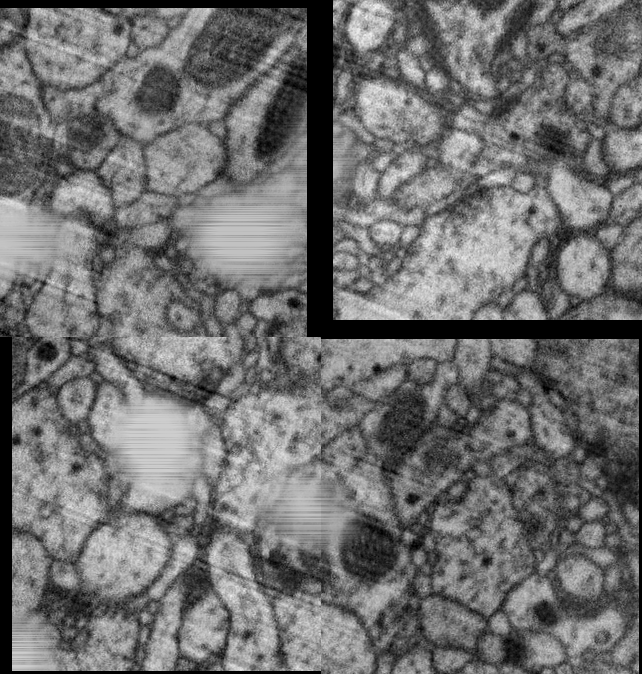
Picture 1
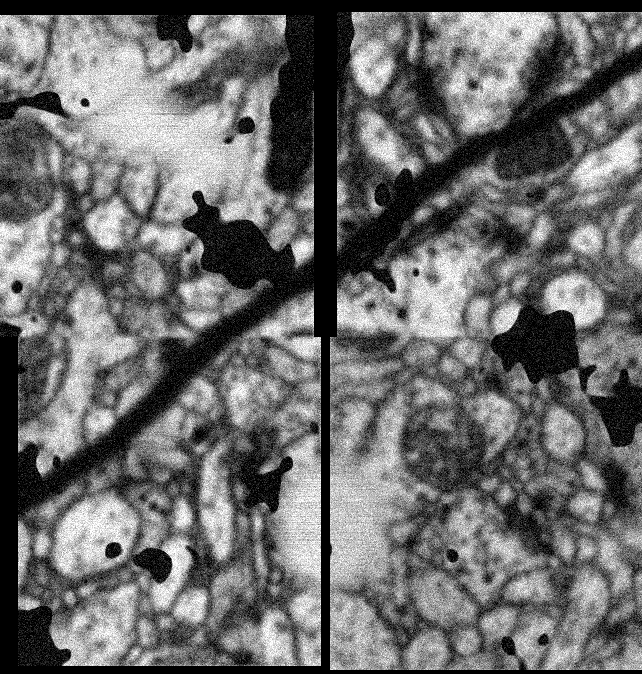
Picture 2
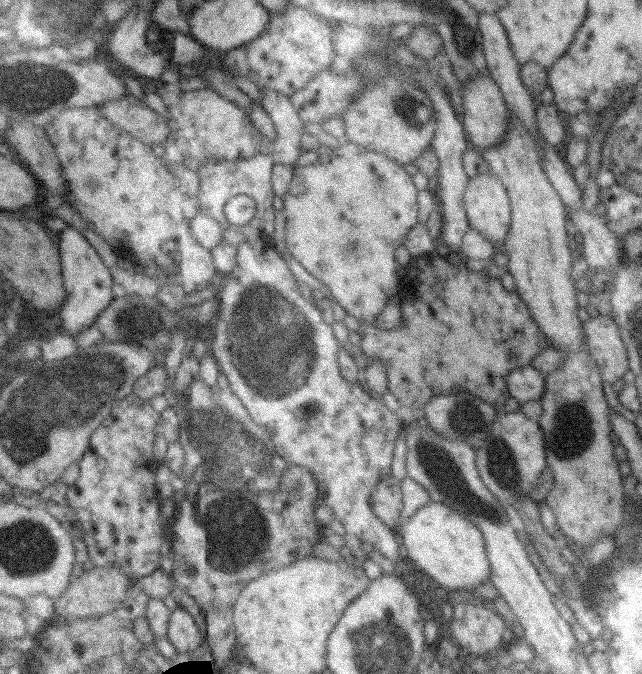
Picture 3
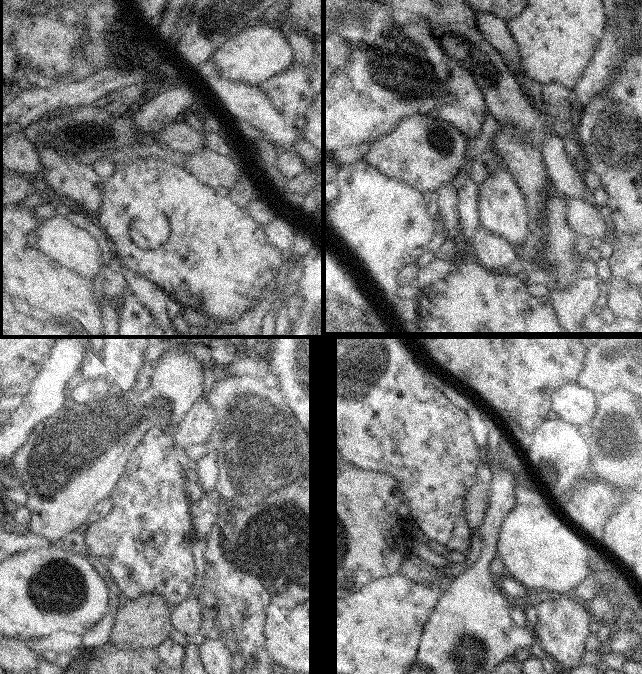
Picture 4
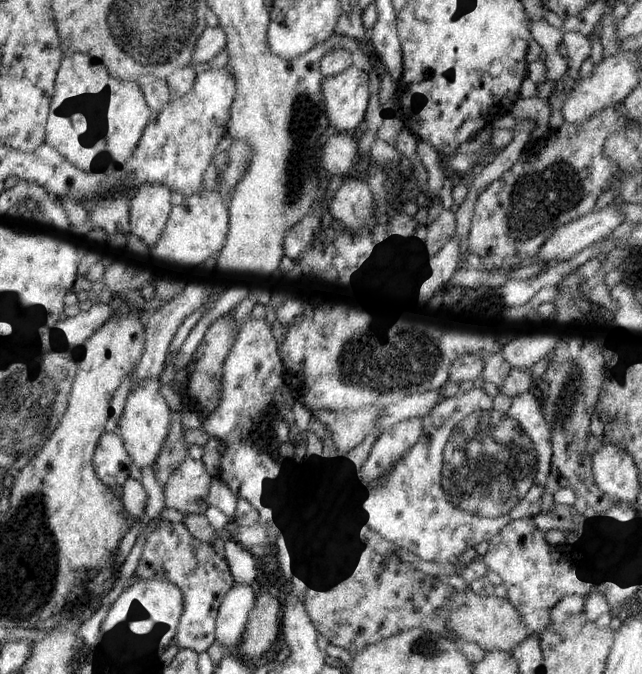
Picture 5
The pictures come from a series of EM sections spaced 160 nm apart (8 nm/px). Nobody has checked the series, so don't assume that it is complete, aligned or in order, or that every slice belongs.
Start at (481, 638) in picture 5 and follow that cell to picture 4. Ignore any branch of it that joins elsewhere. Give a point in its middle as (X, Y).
(143, 624)

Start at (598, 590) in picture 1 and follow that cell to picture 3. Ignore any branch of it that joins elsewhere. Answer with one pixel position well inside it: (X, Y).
(42, 423)

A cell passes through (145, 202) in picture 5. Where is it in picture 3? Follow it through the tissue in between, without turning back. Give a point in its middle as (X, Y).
(488, 213)

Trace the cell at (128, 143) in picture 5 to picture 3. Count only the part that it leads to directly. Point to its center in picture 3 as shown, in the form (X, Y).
(547, 1)

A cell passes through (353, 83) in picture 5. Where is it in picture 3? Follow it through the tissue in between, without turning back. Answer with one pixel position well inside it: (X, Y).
(220, 25)

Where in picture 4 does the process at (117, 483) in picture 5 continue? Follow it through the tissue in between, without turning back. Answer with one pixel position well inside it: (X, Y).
(575, 404)

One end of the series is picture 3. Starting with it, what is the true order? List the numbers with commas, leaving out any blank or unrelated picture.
3, 4, 1, 2, 5

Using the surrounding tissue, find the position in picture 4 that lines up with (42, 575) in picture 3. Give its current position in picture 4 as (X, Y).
(74, 614)

